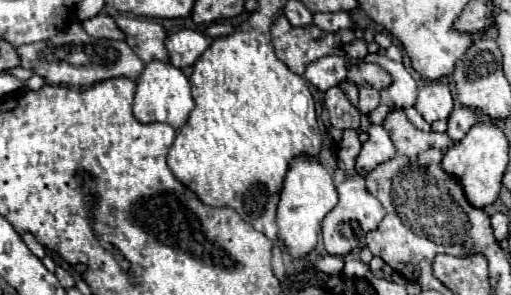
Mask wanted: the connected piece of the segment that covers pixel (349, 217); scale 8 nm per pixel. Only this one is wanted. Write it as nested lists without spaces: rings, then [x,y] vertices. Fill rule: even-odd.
[[[355,174],[345,178],[339,186],[337,186],[337,194],[339,194],[339,202],[337,206],[323,218],[321,228],[323,228],[323,242],[325,242],[325,250],[329,254],[335,256],[343,256],[349,254],[351,250],[361,246],[361,236],[365,236],[369,230],[375,230],[377,224],[383,220],[385,216],[385,208],[381,206],[381,202],[371,196],[365,188],[365,180],[363,176]]]

